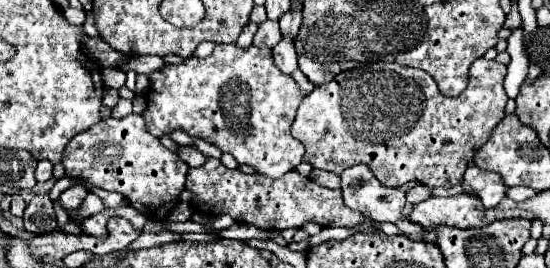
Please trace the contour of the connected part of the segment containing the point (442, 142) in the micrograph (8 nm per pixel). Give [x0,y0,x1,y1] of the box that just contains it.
[291,57,507,187]

